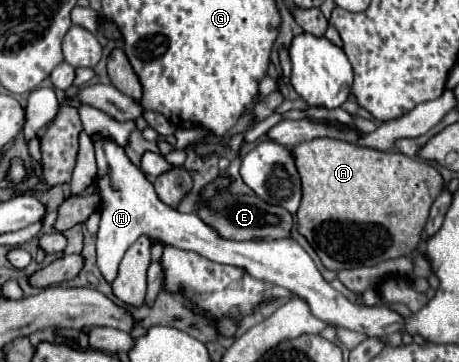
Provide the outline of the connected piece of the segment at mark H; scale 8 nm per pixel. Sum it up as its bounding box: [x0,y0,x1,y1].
[92,135,404,337]

